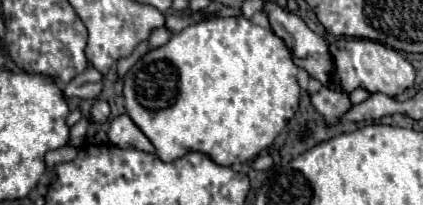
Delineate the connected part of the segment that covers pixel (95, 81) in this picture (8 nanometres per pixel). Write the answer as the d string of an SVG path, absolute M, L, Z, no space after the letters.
M92 66L86 68L86 72L78 74L64 86L64 96L66 98L84 98L84 100L94 100L102 92L102 74L94 70Z

